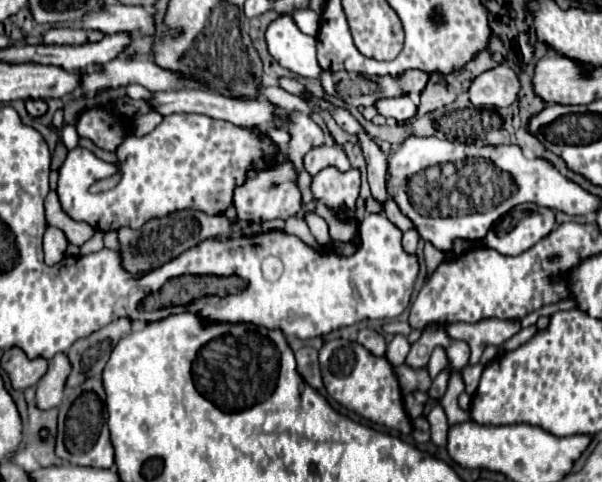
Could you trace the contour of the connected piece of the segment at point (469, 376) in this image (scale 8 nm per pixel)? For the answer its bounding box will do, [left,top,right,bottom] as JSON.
[460,365,482,395]

